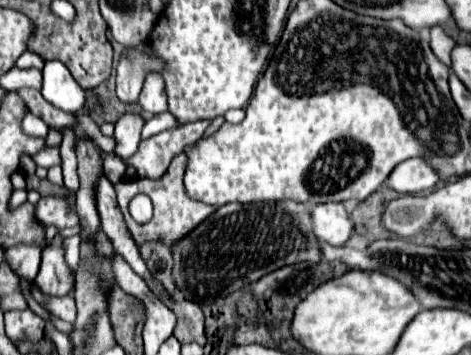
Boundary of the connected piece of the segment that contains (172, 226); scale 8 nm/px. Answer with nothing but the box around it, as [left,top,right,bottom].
[115,154,215,248]

